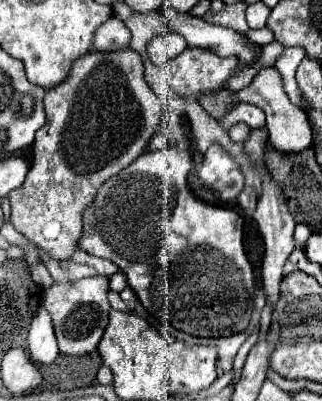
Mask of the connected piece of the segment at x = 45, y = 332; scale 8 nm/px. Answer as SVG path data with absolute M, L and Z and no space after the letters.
M39 307L35 319L29 327L27 345L29 345L27 351L29 351L31 359L41 365L51 365L59 355L55 333L53 333L53 323L49 321L49 313L43 307Z

